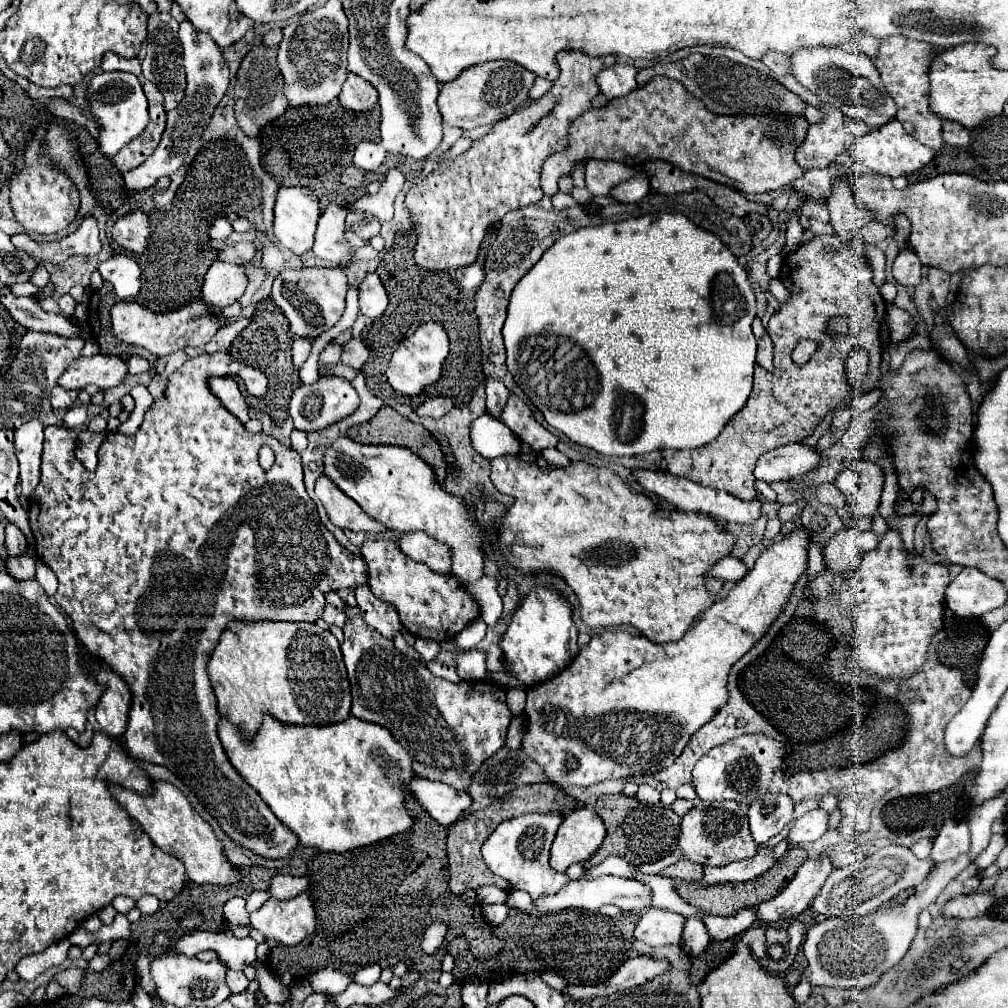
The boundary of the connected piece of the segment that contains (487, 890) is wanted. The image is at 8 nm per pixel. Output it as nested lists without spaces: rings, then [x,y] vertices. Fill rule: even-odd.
[[[480,886],[480,888],[476,888],[476,896],[482,904],[492,904],[492,902],[504,902],[508,892],[500,890],[496,886]]]

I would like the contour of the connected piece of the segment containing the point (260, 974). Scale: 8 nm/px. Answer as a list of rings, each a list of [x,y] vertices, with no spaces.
[[[258,960],[252,964],[252,968],[256,970],[256,980],[260,984],[260,992],[266,996],[268,1002],[284,1002],[290,996],[290,990],[286,986],[282,986],[278,980],[274,980],[272,974],[266,970],[266,966],[262,966]]]

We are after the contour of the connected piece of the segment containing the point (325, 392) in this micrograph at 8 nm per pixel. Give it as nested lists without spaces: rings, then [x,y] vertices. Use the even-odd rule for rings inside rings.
[[[322,376],[318,382],[310,384],[310,386],[300,386],[290,400],[290,416],[294,420],[294,426],[298,430],[304,432],[318,432],[324,430],[344,418],[348,418],[350,414],[354,414],[360,406],[360,396],[358,392],[352,388],[352,384],[348,380],[342,378],[326,378]]]

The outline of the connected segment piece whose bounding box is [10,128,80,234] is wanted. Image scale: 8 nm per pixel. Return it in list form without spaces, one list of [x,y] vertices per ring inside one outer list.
[[[40,128],[34,140],[24,148],[26,168],[10,182],[10,206],[12,206],[14,218],[24,226],[26,232],[56,234],[66,230],[68,224],[74,220],[80,200],[74,184],[62,172],[52,168],[44,154],[40,154],[40,142],[44,134],[46,130]]]

